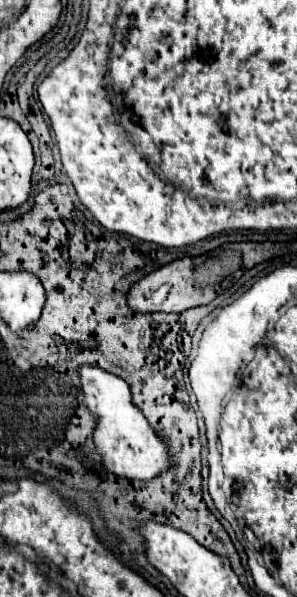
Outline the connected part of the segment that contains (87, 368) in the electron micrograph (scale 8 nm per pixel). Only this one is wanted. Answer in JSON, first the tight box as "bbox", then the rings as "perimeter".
{"bbox":[76,365,176,481],"perimeter":[[[80,365],[76,373],[82,381],[84,405],[96,421],[94,449],[100,459],[104,457],[108,459],[108,465],[112,465],[110,473],[132,481],[150,481],[170,469],[176,469],[170,443],[156,429],[152,429],[144,413],[132,403],[132,389],[122,377],[96,365]]]}

